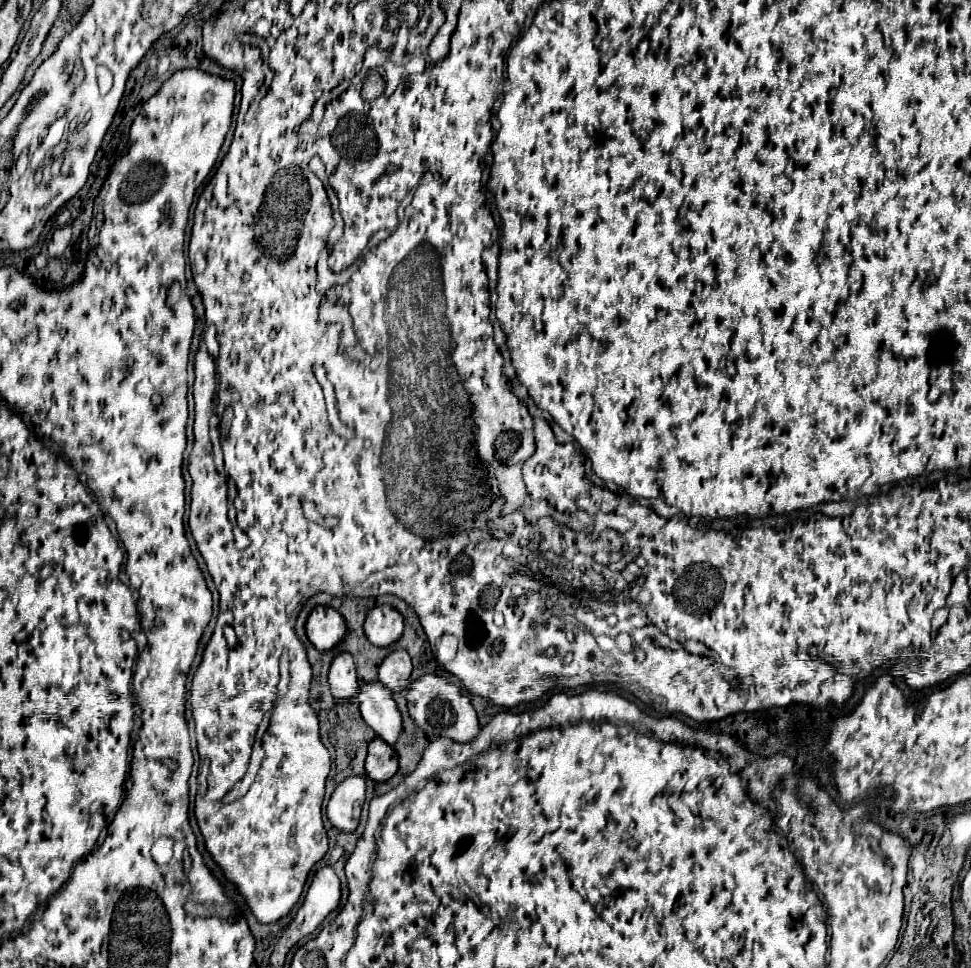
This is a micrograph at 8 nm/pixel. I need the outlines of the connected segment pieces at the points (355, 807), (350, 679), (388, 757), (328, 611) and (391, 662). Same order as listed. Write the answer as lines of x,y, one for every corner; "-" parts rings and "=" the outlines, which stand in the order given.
360,775
346,777
336,785
330,801
328,801
328,819
340,831
354,831
360,821
360,811
364,805
366,779
=
338,653
332,659
330,673
328,673
328,683
332,689
332,695
338,701
352,699
358,689
358,679
356,679
356,663
350,653
=
380,737
372,739
366,757
366,771
374,781
390,779
398,771
398,755
394,747
386,745
386,741
382,741
=
314,607
306,619
306,635
320,651
330,651
344,639
344,617
332,607
=
404,649
392,651
380,665
378,681
384,683
390,691
402,691
408,685
412,673
412,663
410,655

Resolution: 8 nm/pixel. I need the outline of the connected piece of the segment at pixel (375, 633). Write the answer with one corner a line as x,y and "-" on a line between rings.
378,605
370,609
364,621
364,633
368,641
376,647
386,647
398,641
402,629
404,629
404,619
400,611
396,611
390,605

